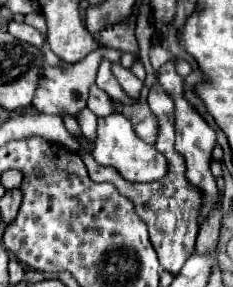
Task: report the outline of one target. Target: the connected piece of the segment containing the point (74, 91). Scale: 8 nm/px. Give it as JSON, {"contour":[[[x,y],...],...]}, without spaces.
{"contour":[[[98,48],[98,50],[90,52],[84,60],[80,60],[76,64],[64,64],[64,62],[60,62],[60,66],[44,66],[42,72],[40,72],[40,80],[38,80],[38,88],[36,88],[32,106],[38,112],[44,112],[44,114],[64,116],[64,112],[66,112],[66,114],[70,114],[70,116],[76,118],[78,112],[86,106],[88,90],[94,84],[94,78],[96,78],[100,62],[102,60],[109,60],[111,63],[116,63],[119,62],[120,58],[121,52],[118,50]]]}

